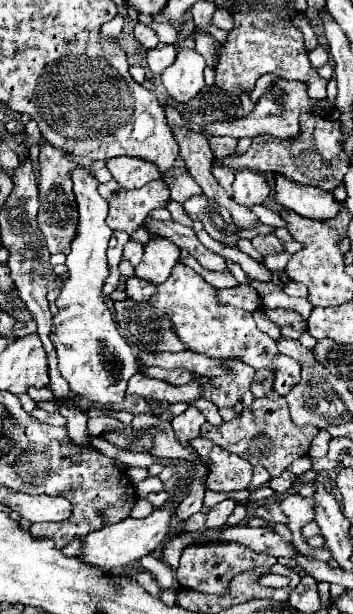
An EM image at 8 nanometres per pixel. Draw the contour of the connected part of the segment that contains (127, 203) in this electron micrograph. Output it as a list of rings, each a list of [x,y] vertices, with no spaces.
[[[111,179],[99,187],[99,193],[109,201],[107,225],[125,233],[133,233],[147,219],[151,209],[165,207],[169,199],[169,187],[163,179],[155,179],[135,191],[119,187],[119,183]]]

